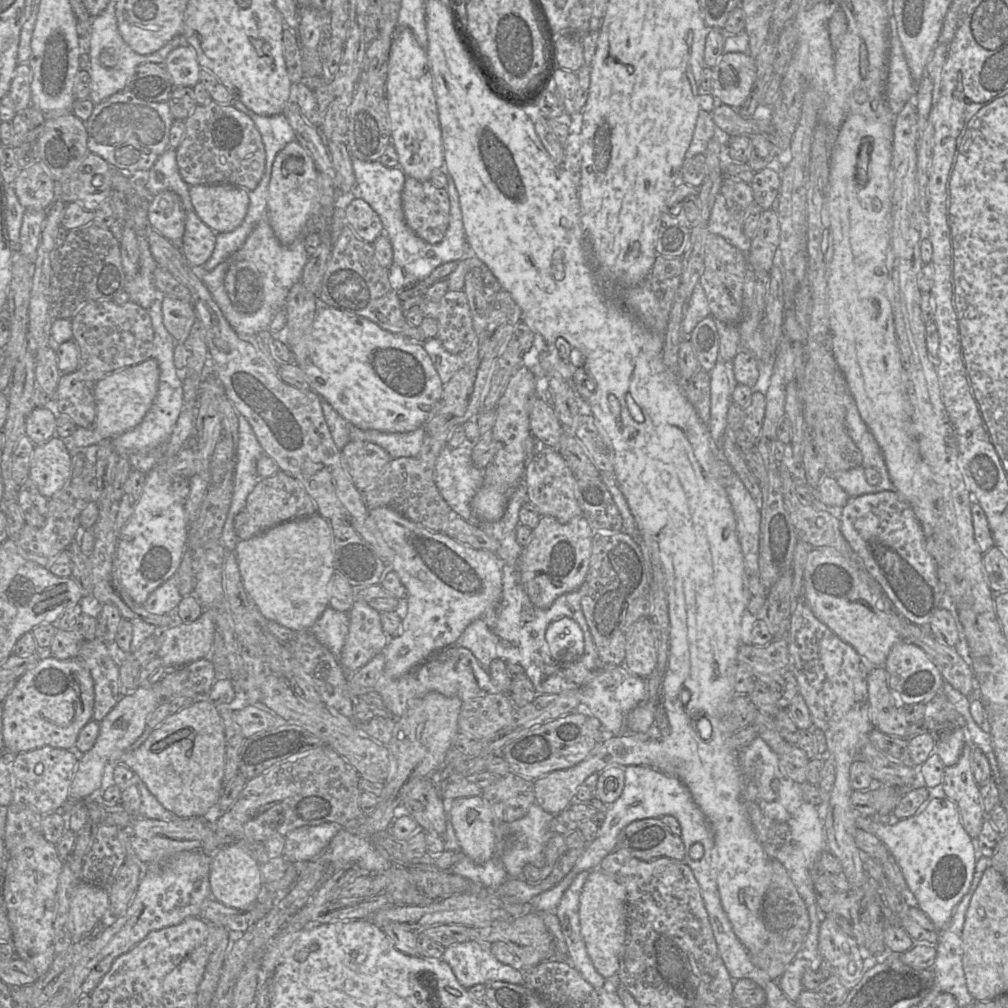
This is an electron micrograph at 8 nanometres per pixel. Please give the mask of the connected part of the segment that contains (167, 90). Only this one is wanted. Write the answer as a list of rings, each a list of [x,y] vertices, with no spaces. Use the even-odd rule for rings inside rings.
[[[145,62],[138,65],[127,89],[149,102],[167,102],[174,88],[170,75],[162,64]]]

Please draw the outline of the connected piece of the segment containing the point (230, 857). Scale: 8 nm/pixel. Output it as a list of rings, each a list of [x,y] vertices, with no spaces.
[[[232,843],[218,849],[211,858],[210,888],[211,897],[226,906],[244,909],[253,905],[264,891],[258,862],[238,843]]]

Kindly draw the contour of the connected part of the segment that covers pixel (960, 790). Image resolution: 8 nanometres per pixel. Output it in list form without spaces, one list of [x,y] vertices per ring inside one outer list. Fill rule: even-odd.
[[[967,742],[957,763],[945,767],[942,787],[946,798],[956,804],[962,825],[972,839],[981,832],[986,815],[980,795],[980,786],[974,780],[971,769],[973,745]]]

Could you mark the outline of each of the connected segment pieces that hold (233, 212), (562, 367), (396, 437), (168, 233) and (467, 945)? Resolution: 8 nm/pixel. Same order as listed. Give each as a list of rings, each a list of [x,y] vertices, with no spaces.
[[[233,184],[193,185],[189,196],[194,212],[214,232],[234,231],[248,211],[249,192]]]
[[[558,338],[555,345],[547,345],[547,349],[539,355],[548,378],[561,377],[575,391],[574,374],[578,368],[570,361],[572,349],[573,347],[564,338]]]
[[[350,425],[351,441],[360,440],[374,443],[385,449],[391,459],[415,457],[419,454],[425,435],[421,426],[405,433],[384,433],[376,430],[361,430]]]
[[[161,191],[151,199],[148,206],[150,226],[179,248],[185,232],[185,219],[186,211],[175,192]]]
[[[467,940],[445,948],[442,960],[447,962],[460,984],[470,989],[476,984],[504,981],[524,984],[520,966],[500,962],[491,952],[491,944]]]

